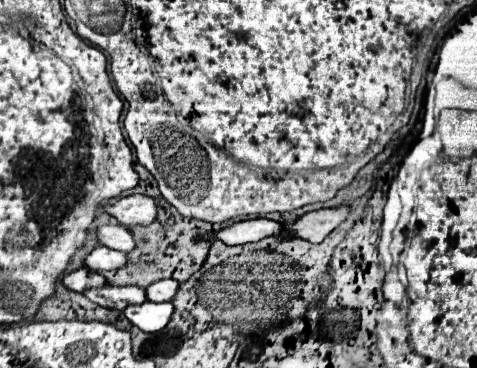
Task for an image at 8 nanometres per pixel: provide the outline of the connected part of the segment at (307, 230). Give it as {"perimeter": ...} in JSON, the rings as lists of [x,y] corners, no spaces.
{"perimeter":[[[340,204],[336,208],[320,208],[314,212],[304,214],[302,218],[296,220],[294,226],[286,226],[284,234],[292,234],[292,236],[300,236],[308,242],[322,242],[334,228],[338,228],[350,214],[350,206],[348,204]]]}

